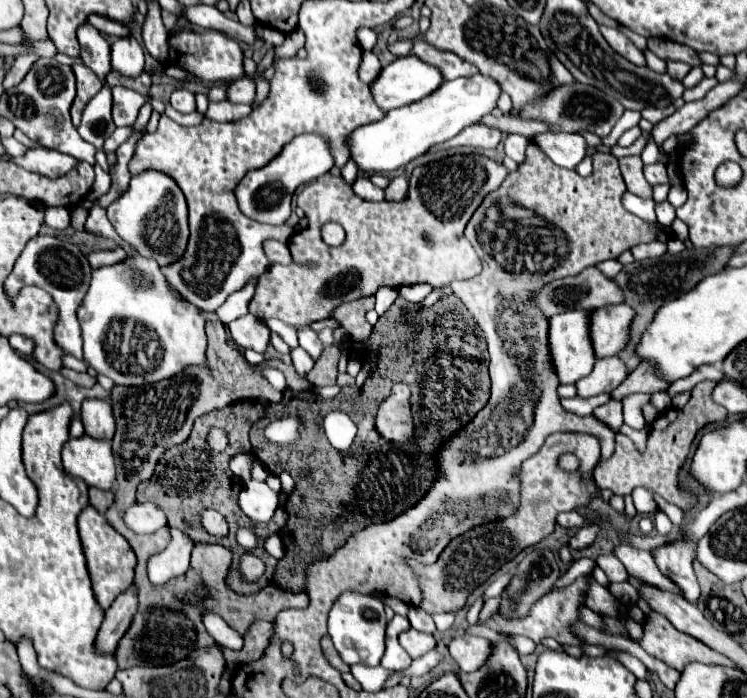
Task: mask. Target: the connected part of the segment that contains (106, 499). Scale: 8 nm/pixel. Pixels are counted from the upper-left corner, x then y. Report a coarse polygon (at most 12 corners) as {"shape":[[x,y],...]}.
{"shape":[[89,488],[89,504],[97,512],[113,504],[113,492]]}

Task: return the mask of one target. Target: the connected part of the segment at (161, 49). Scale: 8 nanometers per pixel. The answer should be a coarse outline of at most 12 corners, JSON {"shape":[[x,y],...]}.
{"shape":[[149,4],[143,24],[147,52],[167,66],[169,34],[161,8]]}

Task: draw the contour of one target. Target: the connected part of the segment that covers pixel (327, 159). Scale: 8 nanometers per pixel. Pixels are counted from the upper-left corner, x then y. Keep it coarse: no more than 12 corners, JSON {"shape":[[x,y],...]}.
{"shape":[[319,134],[293,138],[235,188],[245,216],[281,226],[297,186],[333,168]]}

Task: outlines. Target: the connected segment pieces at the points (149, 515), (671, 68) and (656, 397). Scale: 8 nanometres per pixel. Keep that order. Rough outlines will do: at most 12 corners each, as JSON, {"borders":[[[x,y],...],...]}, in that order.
{"borders":[[[151,502],[133,504],[123,522],[135,534],[153,534],[167,524]],[[667,62],[667,74],[683,80],[691,66],[685,62]],[[665,392],[651,396],[651,404],[657,412],[671,408],[671,398]]]}

